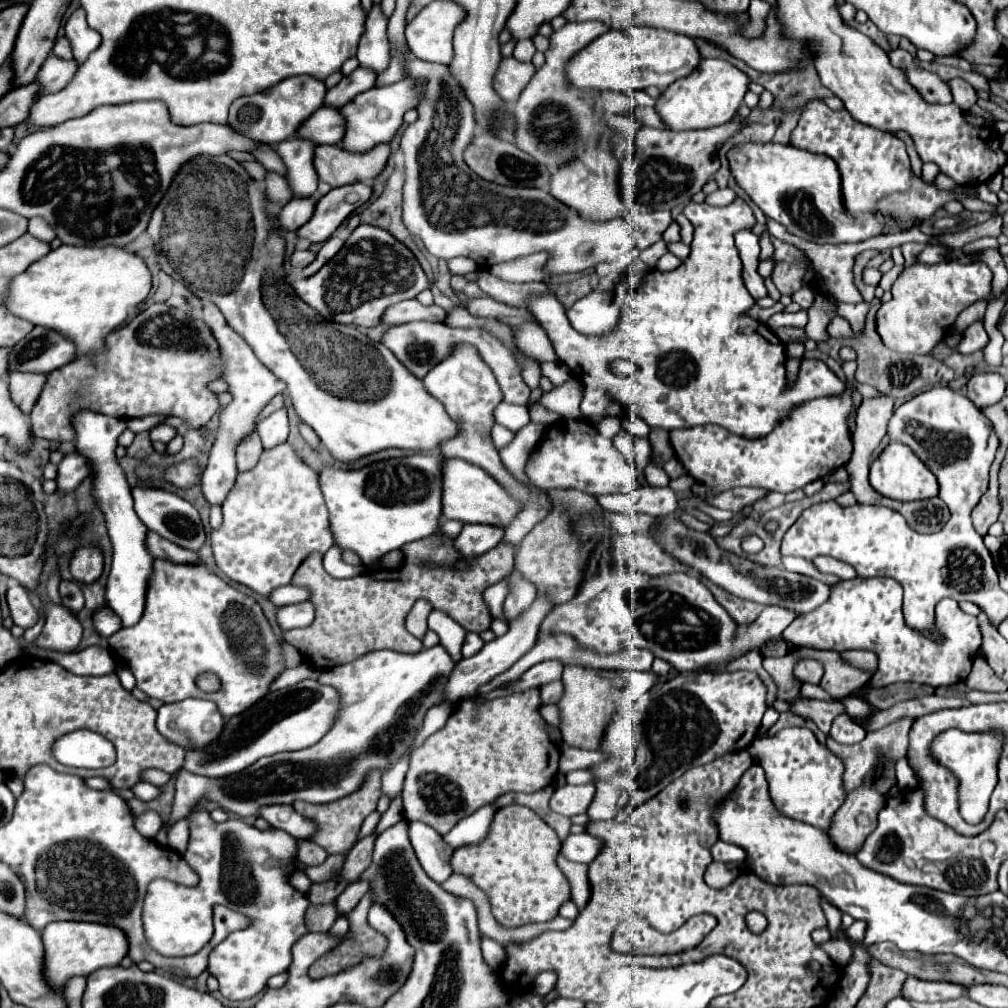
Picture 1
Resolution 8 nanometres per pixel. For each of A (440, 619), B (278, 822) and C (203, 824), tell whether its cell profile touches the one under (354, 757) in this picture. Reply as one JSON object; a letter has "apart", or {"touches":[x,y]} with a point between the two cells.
{"A":{"touches":[448,652]},"B":{"touches":[273,804]},"C":{"touches":[239,817]}}

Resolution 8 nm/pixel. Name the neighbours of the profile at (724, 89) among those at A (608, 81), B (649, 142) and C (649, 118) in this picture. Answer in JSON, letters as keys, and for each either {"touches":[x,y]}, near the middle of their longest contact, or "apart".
{"A":{"touches":[684,77]},"B":{"touches":[703,128]},"C":{"touches":[662,118]}}

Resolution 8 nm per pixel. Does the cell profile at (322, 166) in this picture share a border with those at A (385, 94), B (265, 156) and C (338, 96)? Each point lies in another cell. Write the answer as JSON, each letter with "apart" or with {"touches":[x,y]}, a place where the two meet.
{"A":{"touches":[361,152]},"B":"apart","C":"apart"}

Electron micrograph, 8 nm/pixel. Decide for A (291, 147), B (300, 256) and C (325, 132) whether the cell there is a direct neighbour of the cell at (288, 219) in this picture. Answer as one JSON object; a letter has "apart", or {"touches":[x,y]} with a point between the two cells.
{"A":{"touches":[304,196]},"B":"apart","C":"apart"}

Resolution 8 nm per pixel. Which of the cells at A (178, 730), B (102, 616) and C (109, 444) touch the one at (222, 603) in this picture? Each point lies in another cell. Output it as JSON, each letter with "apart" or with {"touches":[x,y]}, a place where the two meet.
{"A":{"touches":[200,698]},"B":{"touches":[115,632]},"C":{"touches":[145,597]}}

